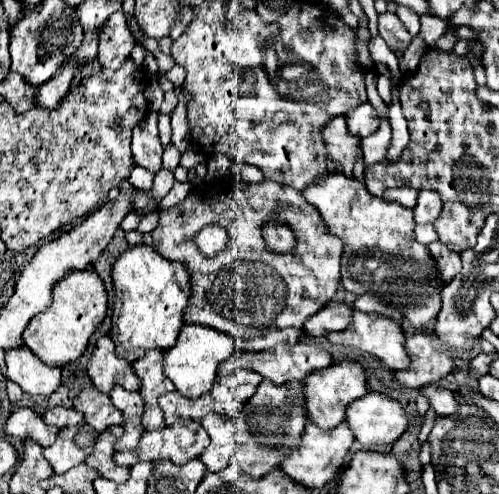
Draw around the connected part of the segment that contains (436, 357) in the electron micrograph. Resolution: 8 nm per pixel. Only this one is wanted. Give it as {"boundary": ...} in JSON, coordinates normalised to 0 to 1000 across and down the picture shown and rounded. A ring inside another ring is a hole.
{"boundary":[[[824,672],[812,704],[824,741],[792,753],[792,765],[816,785],[844,785],[880,773],[908,749],[908,717],[900,709],[876,709],[864,672]]]}

